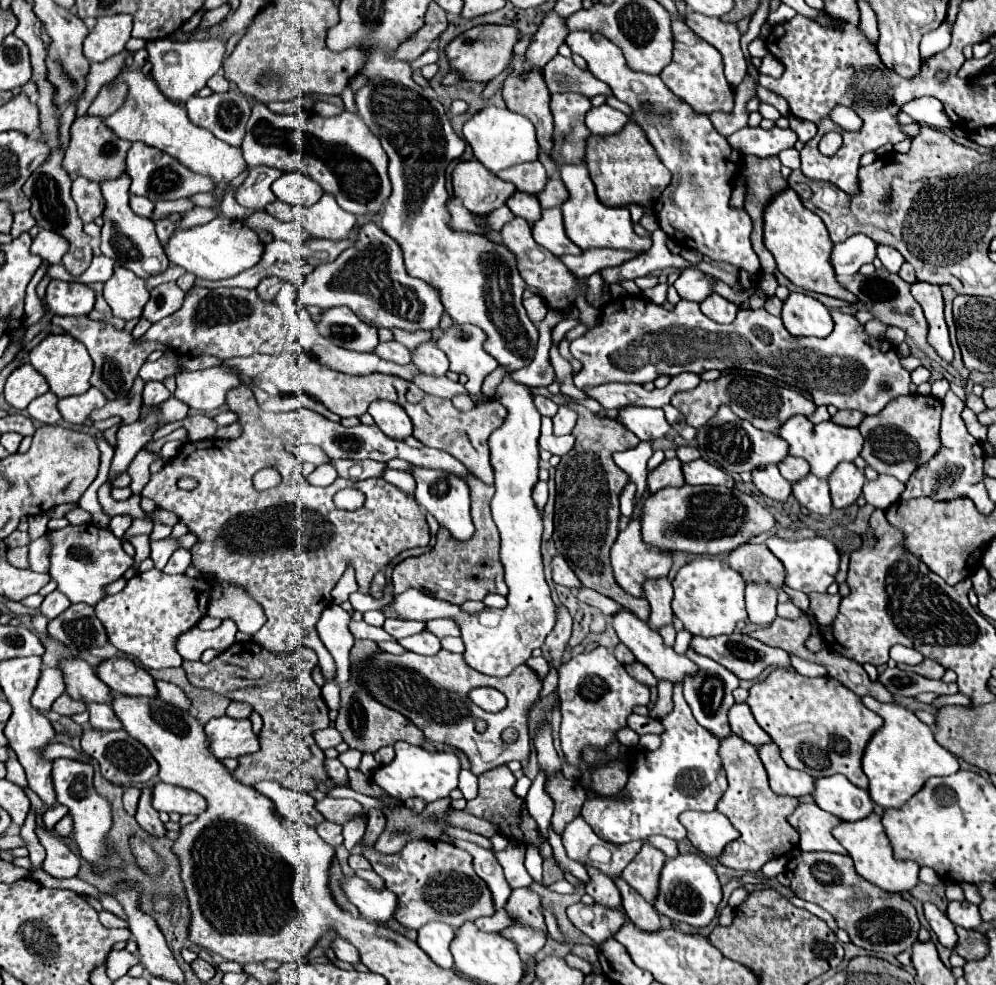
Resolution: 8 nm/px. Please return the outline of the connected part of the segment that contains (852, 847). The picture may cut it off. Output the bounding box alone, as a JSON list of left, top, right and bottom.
[832,813,918,893]

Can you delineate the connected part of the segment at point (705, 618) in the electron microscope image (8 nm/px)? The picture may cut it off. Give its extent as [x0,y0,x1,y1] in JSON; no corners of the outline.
[672,557,748,637]

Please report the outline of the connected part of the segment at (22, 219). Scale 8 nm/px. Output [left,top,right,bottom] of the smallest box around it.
[12,211,36,237]

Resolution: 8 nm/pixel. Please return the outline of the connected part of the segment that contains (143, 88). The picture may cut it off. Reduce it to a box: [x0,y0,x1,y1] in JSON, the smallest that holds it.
[104,69,248,197]

